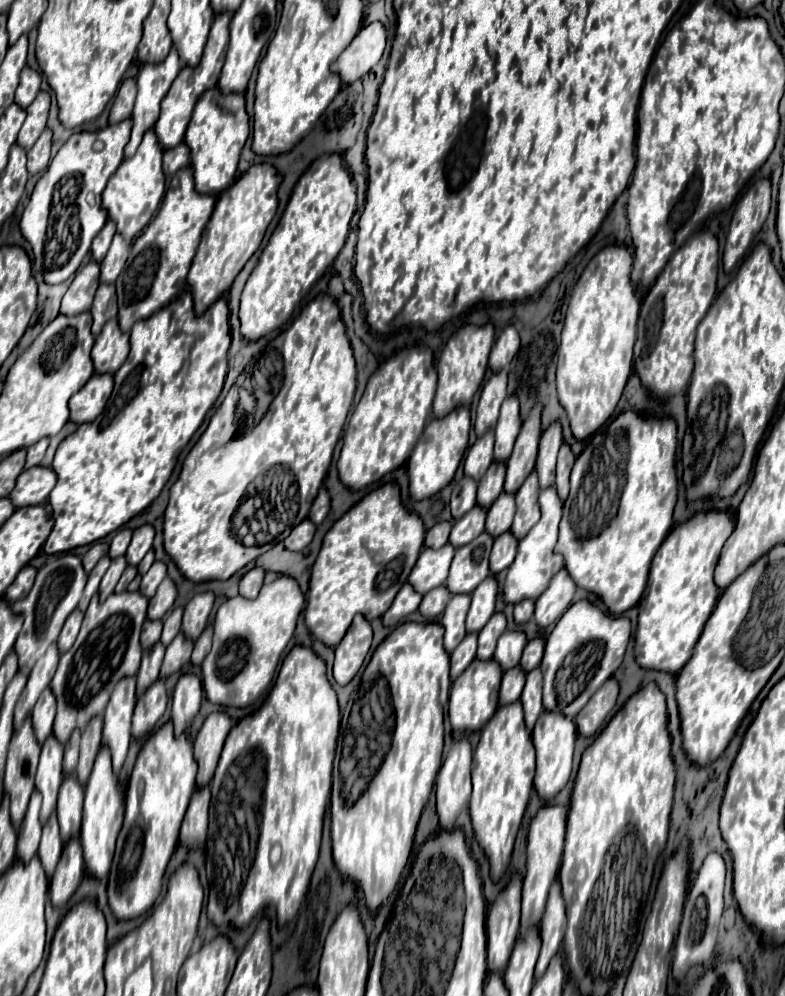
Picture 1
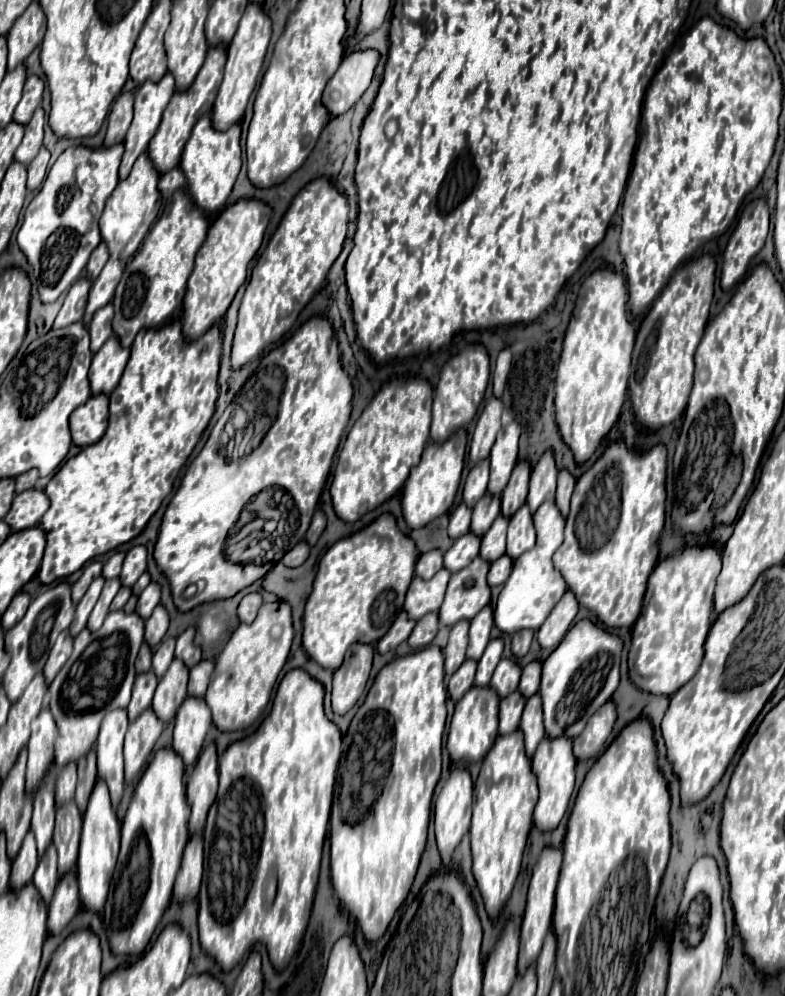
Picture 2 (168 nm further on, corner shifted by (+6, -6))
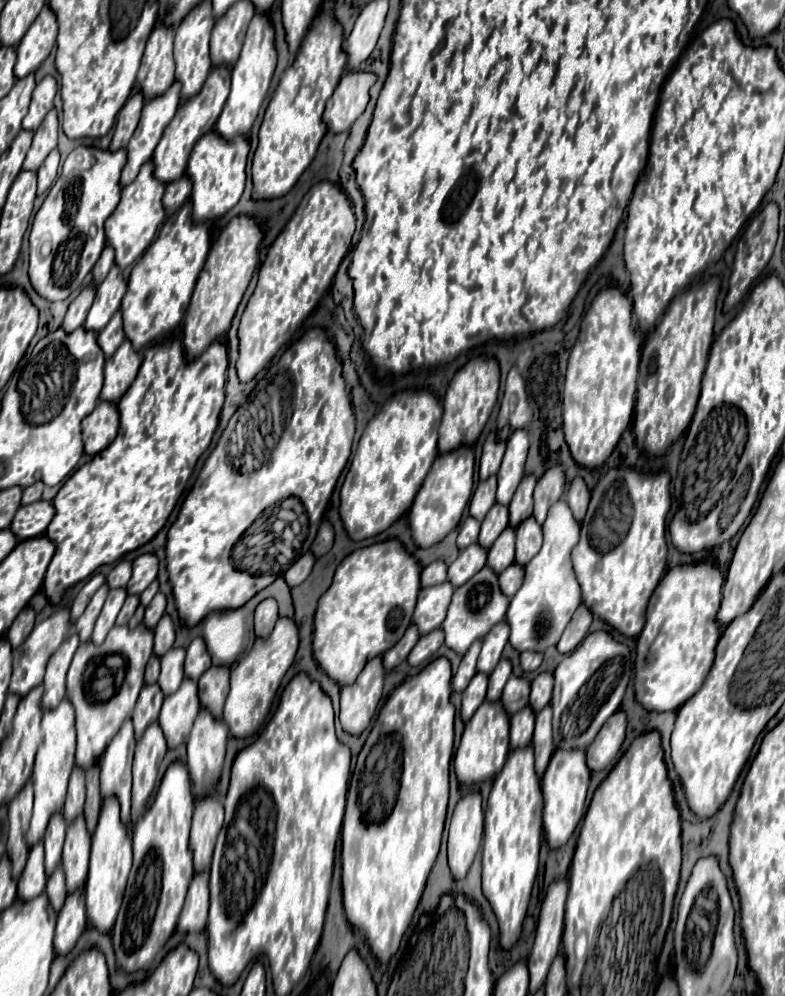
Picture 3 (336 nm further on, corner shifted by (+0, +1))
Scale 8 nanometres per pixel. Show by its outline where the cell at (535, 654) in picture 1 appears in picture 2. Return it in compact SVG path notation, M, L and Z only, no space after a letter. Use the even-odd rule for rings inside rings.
M532 660L530 664L524 666L522 678L520 678L520 686L518 686L518 690L522 692L524 698L528 698L530 694L538 692L538 686L540 686L540 668L542 668L542 664L538 660Z

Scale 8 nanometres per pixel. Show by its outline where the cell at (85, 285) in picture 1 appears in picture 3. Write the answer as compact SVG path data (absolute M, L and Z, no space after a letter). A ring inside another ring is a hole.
M88 285L88 287L82 289L82 293L70 303L68 313L66 313L66 317L64 317L64 323L62 323L62 329L64 329L66 333L72 333L74 329L78 329L78 327L84 325L84 319L86 319L88 311L90 311L92 303L94 303L94 291L96 291L94 285Z

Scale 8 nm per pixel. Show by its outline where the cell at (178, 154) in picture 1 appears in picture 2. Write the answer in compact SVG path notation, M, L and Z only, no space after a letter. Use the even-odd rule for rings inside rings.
M174 168L174 170L168 170L166 174L160 176L158 188L160 188L160 192L162 192L164 198L170 198L174 190L178 190L178 188L184 186L184 182L186 182L186 178L184 178L182 170L180 168Z

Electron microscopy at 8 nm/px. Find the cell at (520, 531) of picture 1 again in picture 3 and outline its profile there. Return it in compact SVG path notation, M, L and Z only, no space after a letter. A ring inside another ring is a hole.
M526 519L516 527L516 563L524 567L542 547L542 527L536 519Z

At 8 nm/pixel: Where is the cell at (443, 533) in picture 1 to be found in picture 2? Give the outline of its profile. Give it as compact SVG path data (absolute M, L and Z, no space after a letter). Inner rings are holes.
M442 550L424 552L416 562L416 574L422 578L432 578L434 572L440 568L442 568Z

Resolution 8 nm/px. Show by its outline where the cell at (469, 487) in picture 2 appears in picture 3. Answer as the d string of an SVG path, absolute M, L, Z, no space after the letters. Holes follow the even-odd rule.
M492 475L490 479L486 479L484 483L478 483L472 501L470 501L470 517L484 521L486 513L492 509L492 505L496 503L496 477Z

